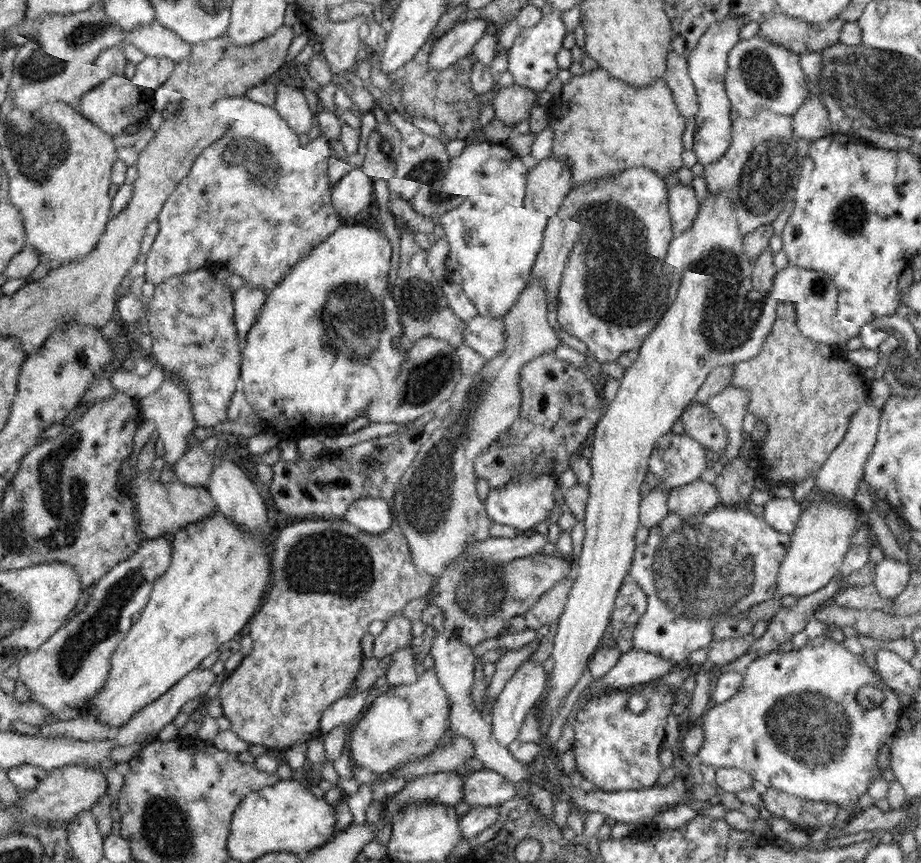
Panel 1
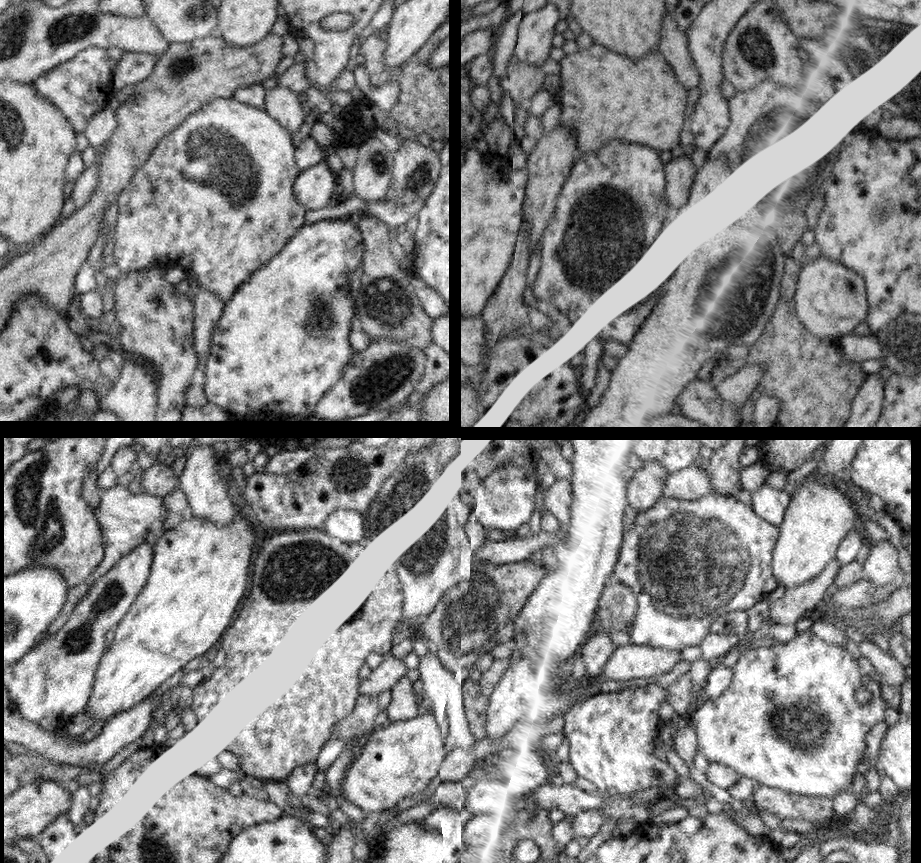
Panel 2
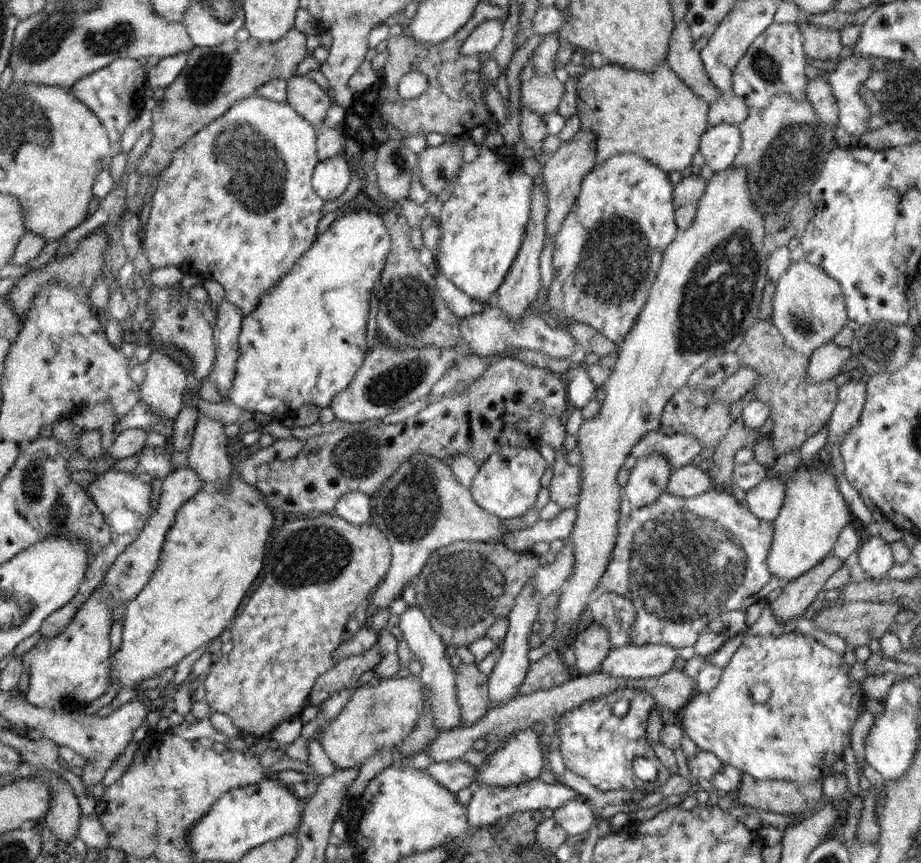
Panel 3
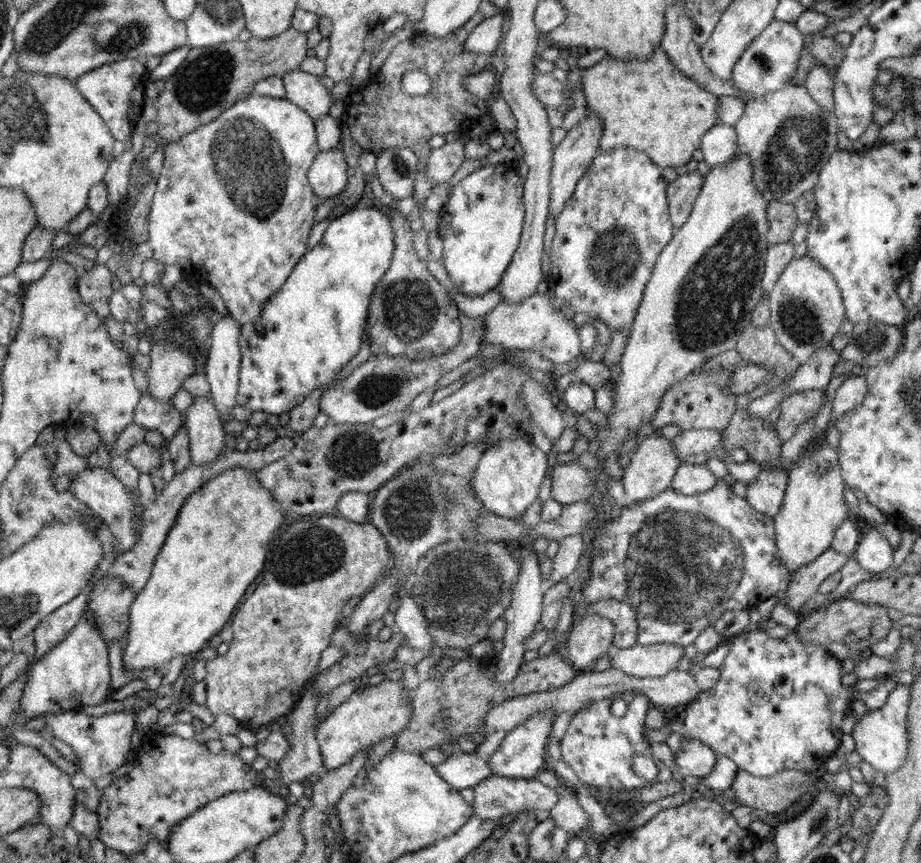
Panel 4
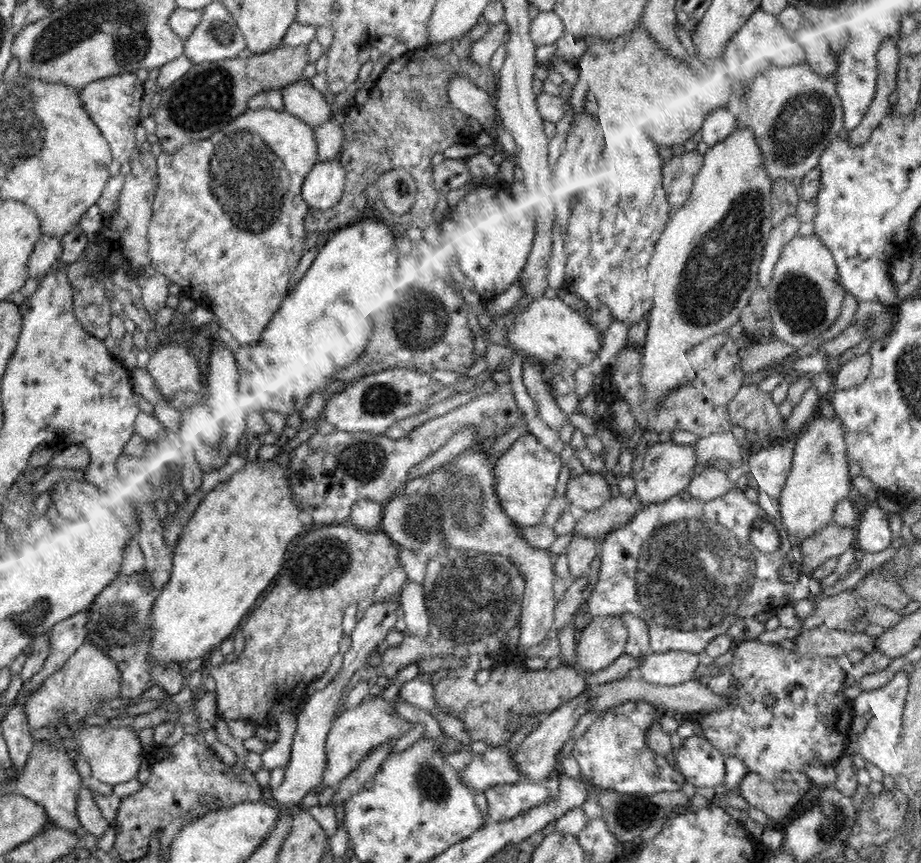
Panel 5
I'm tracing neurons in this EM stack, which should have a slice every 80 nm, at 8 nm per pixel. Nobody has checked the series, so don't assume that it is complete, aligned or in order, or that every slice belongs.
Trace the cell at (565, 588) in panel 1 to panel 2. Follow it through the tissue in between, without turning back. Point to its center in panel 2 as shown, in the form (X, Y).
(549, 597)

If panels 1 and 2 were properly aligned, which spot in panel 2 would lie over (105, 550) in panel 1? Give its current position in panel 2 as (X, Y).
(83, 562)

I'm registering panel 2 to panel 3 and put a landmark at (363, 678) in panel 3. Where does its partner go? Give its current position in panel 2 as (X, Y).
(376, 719)

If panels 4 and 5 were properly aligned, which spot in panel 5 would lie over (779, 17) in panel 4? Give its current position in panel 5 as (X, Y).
(767, 9)

